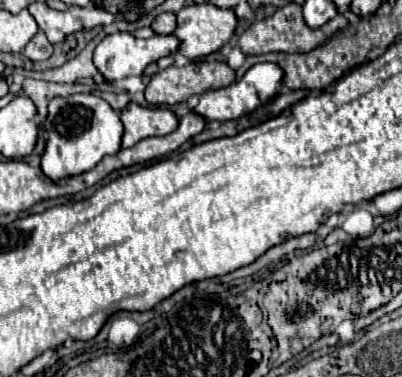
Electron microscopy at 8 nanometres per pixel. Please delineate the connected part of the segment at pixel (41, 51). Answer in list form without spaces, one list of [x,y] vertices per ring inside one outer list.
[[[40,30],[24,48],[24,56],[30,60],[46,60],[52,56],[52,44],[48,42],[48,38],[44,36],[44,32]]]

